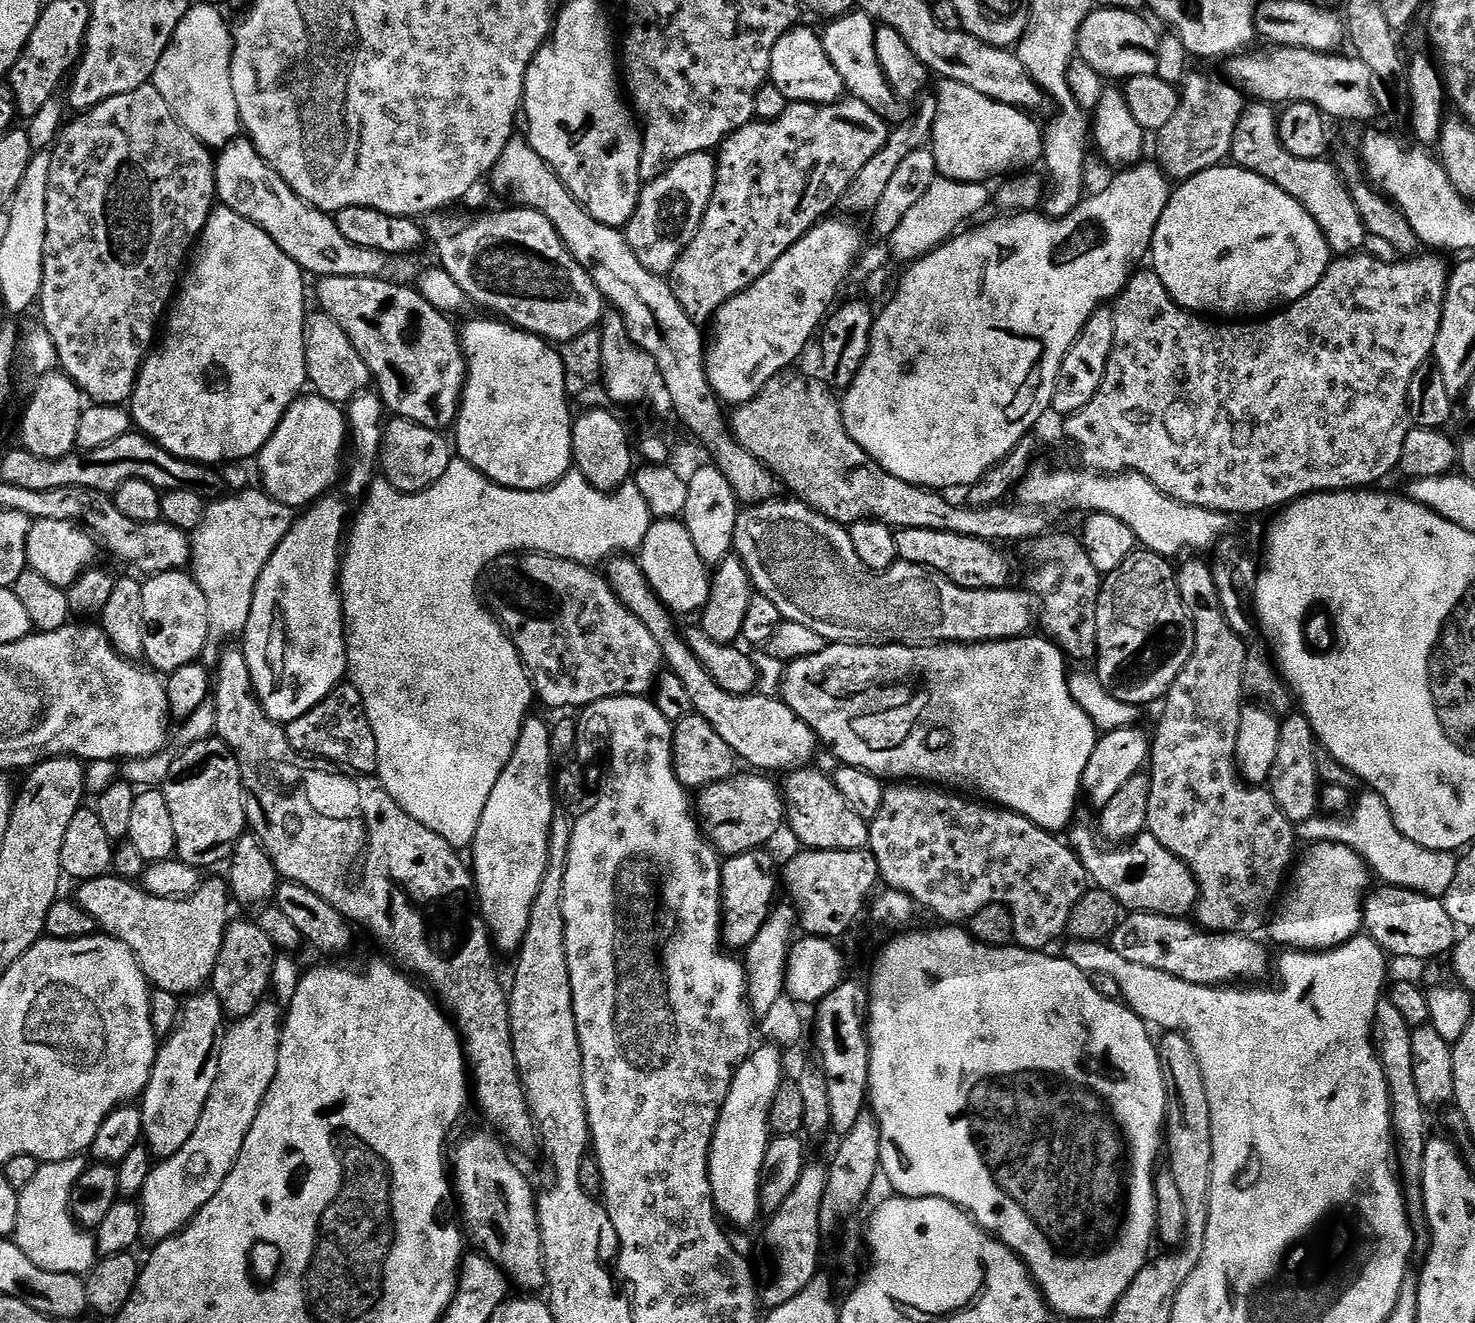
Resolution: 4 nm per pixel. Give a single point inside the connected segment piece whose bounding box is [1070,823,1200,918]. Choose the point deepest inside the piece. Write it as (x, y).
(1143, 876)

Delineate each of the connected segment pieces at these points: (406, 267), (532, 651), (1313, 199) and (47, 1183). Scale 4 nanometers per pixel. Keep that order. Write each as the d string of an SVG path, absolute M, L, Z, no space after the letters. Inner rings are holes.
M237 138L225 148L219 149L216 161L216 199L223 207L242 214L254 222L309 277L354 278L355 276L374 276L397 284L408 284L418 276L418 267L411 255L388 256L385 252L354 246L346 242L342 230L338 230L335 219L320 208L307 204L285 182L272 167L265 162L262 154L247 138Z
M524 554L508 563L512 562L513 564L508 564L505 568L500 568L501 566L493 567L487 573L482 584L482 596L492 615L500 621L501 626L514 642L521 662L527 668L528 675L532 677L534 692L539 703L541 700L548 708L577 708L577 710L583 710L594 702L614 698L615 696L647 697L655 689L656 677L660 675L664 664L662 650L658 646L658 642L654 642L654 634L650 634L650 630L646 630L646 626L642 626L639 618L616 597L616 591L609 586L607 579L601 573L599 576L596 570L593 570L587 564L575 564L573 560L563 560L557 556Z
M1252 102L1245 107L1238 120L1238 130L1234 132L1231 163L1247 172L1266 178L1274 186L1281 188L1290 198L1294 198L1318 222L1329 248L1337 257L1357 255L1365 247L1369 233L1354 198L1348 192L1339 167L1331 164L1331 159L1303 160L1294 158L1286 146L1282 146L1278 112L1273 105Z
M75 1156L53 1164L41 1163L38 1175L25 1188L19 1189L20 1206L14 1241L22 1253L42 1270L79 1276L96 1267L96 1238L91 1231L76 1223L72 1215L72 1192L86 1167L84 1156Z

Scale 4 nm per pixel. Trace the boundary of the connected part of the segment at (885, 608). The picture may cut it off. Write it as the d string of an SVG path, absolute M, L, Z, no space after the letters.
M773 498L765 503L741 507L738 522L734 526L732 547L735 555L739 556L740 561L743 562L744 569L748 571L748 576L752 579L753 589L759 595L770 598L770 602L774 602L774 606L778 606L780 615L784 620L794 622L798 626L806 626L806 630L814 630L814 634L819 636L821 641L837 644L911 644L913 646L987 644L993 640L1015 640L1017 636L1027 636L1033 631L1038 620L1038 600L1037 597L1032 595L1031 591L1015 592L1015 587L1012 586L990 588L983 592L970 590L950 582L940 572L931 572L928 568L903 562L897 562L893 568L887 568L884 572L871 572L862 562L862 558L858 558L858 553L854 550L851 531L845 525L818 514L810 505L803 504L801 500L787 499Z

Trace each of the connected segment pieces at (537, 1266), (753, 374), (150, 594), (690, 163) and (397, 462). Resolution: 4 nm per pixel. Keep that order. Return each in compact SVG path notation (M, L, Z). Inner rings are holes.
M472 1136L456 1148L454 1196L458 1201L458 1212L460 1208L464 1215L462 1228L467 1239L471 1243L473 1240L483 1255L489 1256L503 1268L505 1276L515 1287L517 1284L528 1291L525 1293L536 1294L546 1284L538 1192L537 1189L532 1189L523 1170L512 1161L505 1141L492 1136Z
M825 218L821 220L820 223L815 224L815 226L813 226L813 228L811 228L810 231L808 231L807 234L804 235L799 242L797 242L794 246L790 246L790 250L786 250L786 254L782 254L782 258L778 258L778 262L774 262L774 266L770 266L770 270L766 270L766 274L762 274L762 278L758 278L755 282L753 282L753 284L747 290L745 290L745 292L739 292L737 296L735 296L734 298L730 298L716 312L716 315L710 324L710 329L712 328L712 336L710 332L710 339L707 341L706 344L706 359L708 362L708 381L710 382L710 386L715 390L716 395L720 397L721 401L723 401L725 405L732 404L731 406L739 406L741 404L745 404L746 402L750 402L751 400L753 400L753 398L758 393L760 393L762 389L764 389L764 387L766 387L774 377L780 375L780 373L782 372L789 371L789 369L791 369L793 365L795 365L792 363L794 363L795 360L798 359L799 356L803 354L804 347L806 347L807 344L810 343L812 340L812 335L814 335L815 337L817 333L821 331L822 325L825 323L826 317L829 315L830 309L833 307L832 299L834 299L835 296L839 294L840 287L843 286L844 279L846 279L847 276L851 274L852 268L854 272L854 269L857 267L858 261L866 248L866 243L864 244L863 234L860 233L859 230L856 229L855 226L851 224L851 222L853 222L851 219L848 218L841 218L842 220L832 220L832 219L833 218Z
M187 571L157 572L143 581L142 614L144 615L144 655L147 667L157 674L167 674L182 670L182 666L197 663L203 657L204 649L209 647L210 625L206 610L206 594L198 586L195 576Z
M712 152L686 154L661 176L641 187L640 201L626 225L630 250L650 274L667 277L680 255L688 249L704 221L716 185L716 156Z
M392 418L387 421L384 441L380 444L379 467L383 479L405 496L430 490L446 474L446 466L454 459L454 448L443 431L435 432L413 420Z

